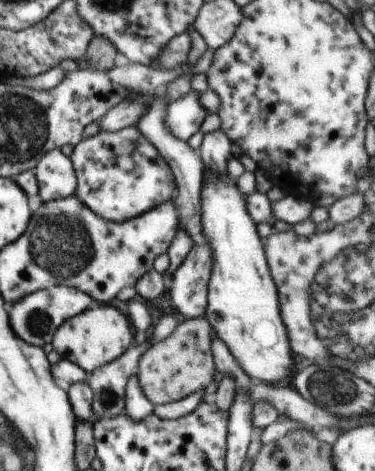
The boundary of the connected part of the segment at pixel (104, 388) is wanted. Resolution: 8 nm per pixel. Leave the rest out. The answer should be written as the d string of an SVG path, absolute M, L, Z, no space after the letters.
M149 338L140 345L132 345L120 358L104 364L104 366L100 366L88 374L87 383L94 391L94 404L92 404L94 419L114 418L114 416L122 414L122 410L125 408L127 382L132 374L137 374L140 357L150 348L152 348L152 342Z

